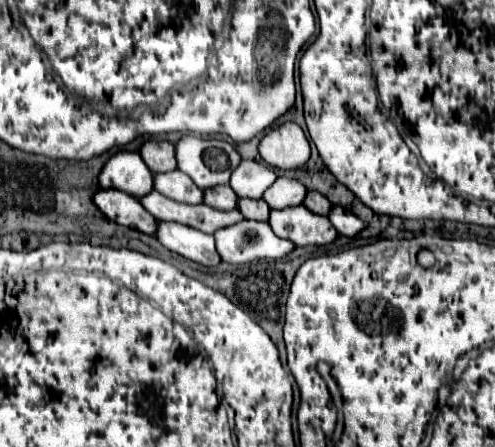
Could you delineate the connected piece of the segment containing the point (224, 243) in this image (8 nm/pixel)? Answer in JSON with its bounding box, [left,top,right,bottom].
[214,220,296,264]

